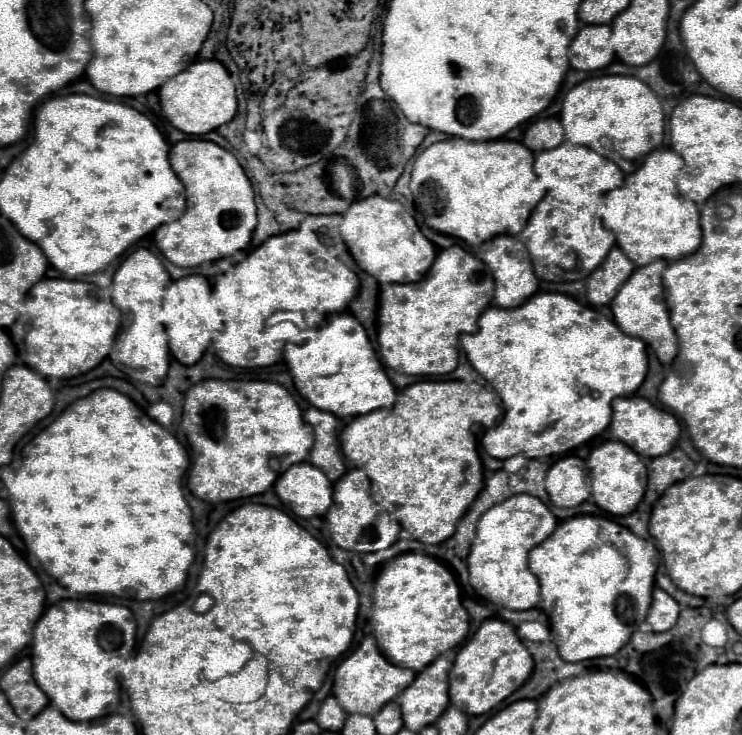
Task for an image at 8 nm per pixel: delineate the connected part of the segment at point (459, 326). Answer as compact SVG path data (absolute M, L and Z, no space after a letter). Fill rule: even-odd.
M454 244L440 250L428 274L420 282L410 284L384 284L379 295L377 345L386 366L414 376L448 374L458 364L458 336L462 332L476 332L480 312L490 304L494 294L494 278L490 268L476 256L468 254L462 246Z

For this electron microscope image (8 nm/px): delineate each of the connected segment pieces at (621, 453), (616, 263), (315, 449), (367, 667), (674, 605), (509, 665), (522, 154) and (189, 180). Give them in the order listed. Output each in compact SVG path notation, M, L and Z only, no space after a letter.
M606 440L596 450L592 450L585 460L590 480L592 480L592 502L596 502L602 510L610 514L630 514L636 510L644 496L648 468L642 458L628 450L620 440Z
M612 246L606 260L586 280L588 300L594 306L608 304L632 270L634 270L634 262L618 246Z
M310 406L304 412L304 420L314 426L314 446L310 450L308 462L320 466L320 470L324 470L324 474L336 482L346 472L338 446L338 418L326 410Z
M366 636L360 646L340 662L334 672L334 696L348 714L376 714L386 702L390 702L402 688L414 680L416 672L396 666L384 658L372 636Z
M654 588L654 594L652 594L654 602L648 610L648 624L652 626L654 632L664 632L664 630L670 630L680 614L680 604L668 594L664 592L662 588Z
M486 618L456 654L450 670L450 702L466 714L484 714L518 690L528 680L532 666L532 654L516 634L516 628L506 620Z
M450 138L450 140L442 140L428 146L420 154L420 158L416 158L410 188L414 192L418 210L426 216L428 226L432 226L438 232L462 238L468 244L476 246L496 234L516 236L524 228L532 208L546 198L550 180L546 180L544 176L538 176L536 164L533 164L532 172L534 160L536 160L536 155L534 159L532 152L516 140L512 142L506 138L498 138L486 140L486 142L472 142L472 140L462 140L462 138Z
M193 138L176 142L170 148L169 160L172 170L186 186L186 212L178 220L172 220L156 228L153 240L158 250L176 266L198 266L208 260L228 256L228 254L234 254L236 250L246 248L246 244L250 242L250 234L256 226L254 188L248 176L244 174L244 170L238 166L234 154L214 142Z

